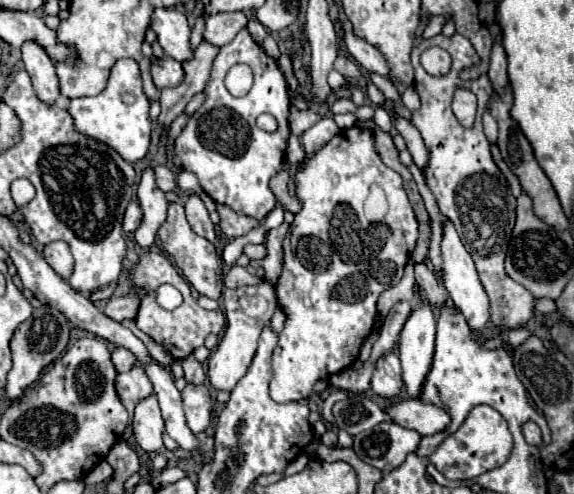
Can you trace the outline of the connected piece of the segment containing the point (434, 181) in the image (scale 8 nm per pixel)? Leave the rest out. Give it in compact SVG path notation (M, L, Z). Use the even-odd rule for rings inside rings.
M455 33L449 39L443 35L437 35L427 41L421 39L413 47L411 63L415 69L413 85L421 95L421 107L417 111L413 111L411 125L415 125L415 129L421 133L425 147L429 151L429 161L427 161L427 167L423 169L427 187L433 191L439 211L447 219L453 221L465 249L469 251L469 255L475 261L479 279L485 287L485 293L491 299L491 321L497 327L507 327L507 329L521 327L533 315L533 295L523 285L513 281L503 269L507 243L509 243L511 229L515 223L515 197L511 195L511 189L509 189L505 177L501 175L501 171L497 169L497 165L491 159L489 141L487 141L487 137L483 133L483 125L481 125L481 113L487 107L489 97L493 95L491 81L485 75L481 75L477 79L469 79L469 81L461 79L461 71L477 65L479 55L473 49L473 45L459 33ZM429 47L441 47L451 55L453 65L451 65L449 75L433 77L423 69L419 57ZM455 87L469 87L479 99L477 119L475 119L475 125L469 129L463 127L453 117L451 99L453 99Z

